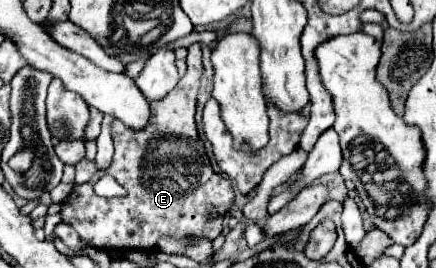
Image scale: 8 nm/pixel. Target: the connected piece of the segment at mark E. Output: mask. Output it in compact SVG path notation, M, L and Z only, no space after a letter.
M192 43L188 47L188 71L168 97L150 103L152 119L148 129L132 131L124 123L112 123L114 141L114 161L102 171L112 175L124 189L124 197L104 199L94 193L94 183L88 181L74 185L72 193L62 205L64 223L72 225L80 239L98 249L158 249L160 237L188 237L204 235L214 239L218 229L208 223L208 207L214 207L220 217L224 217L234 203L234 189L230 181L212 171L210 161L204 151L204 143L196 131L196 93L200 87L200 77L204 73L202 47Z

